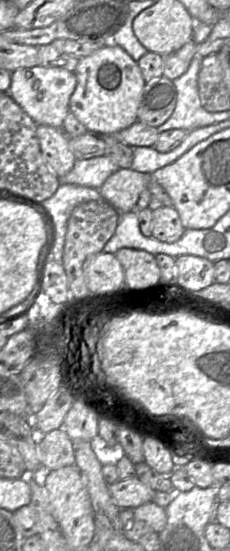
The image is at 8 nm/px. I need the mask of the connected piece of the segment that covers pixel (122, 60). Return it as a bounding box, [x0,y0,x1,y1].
[69,43,145,135]

